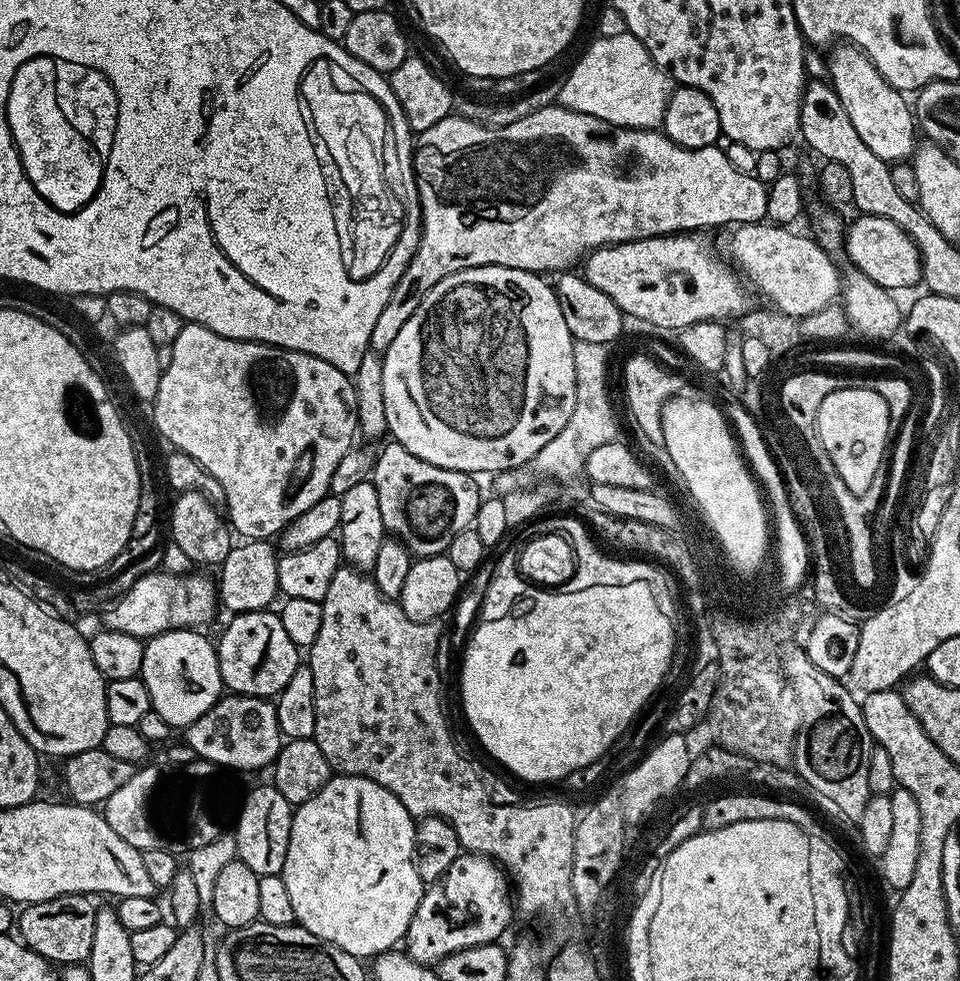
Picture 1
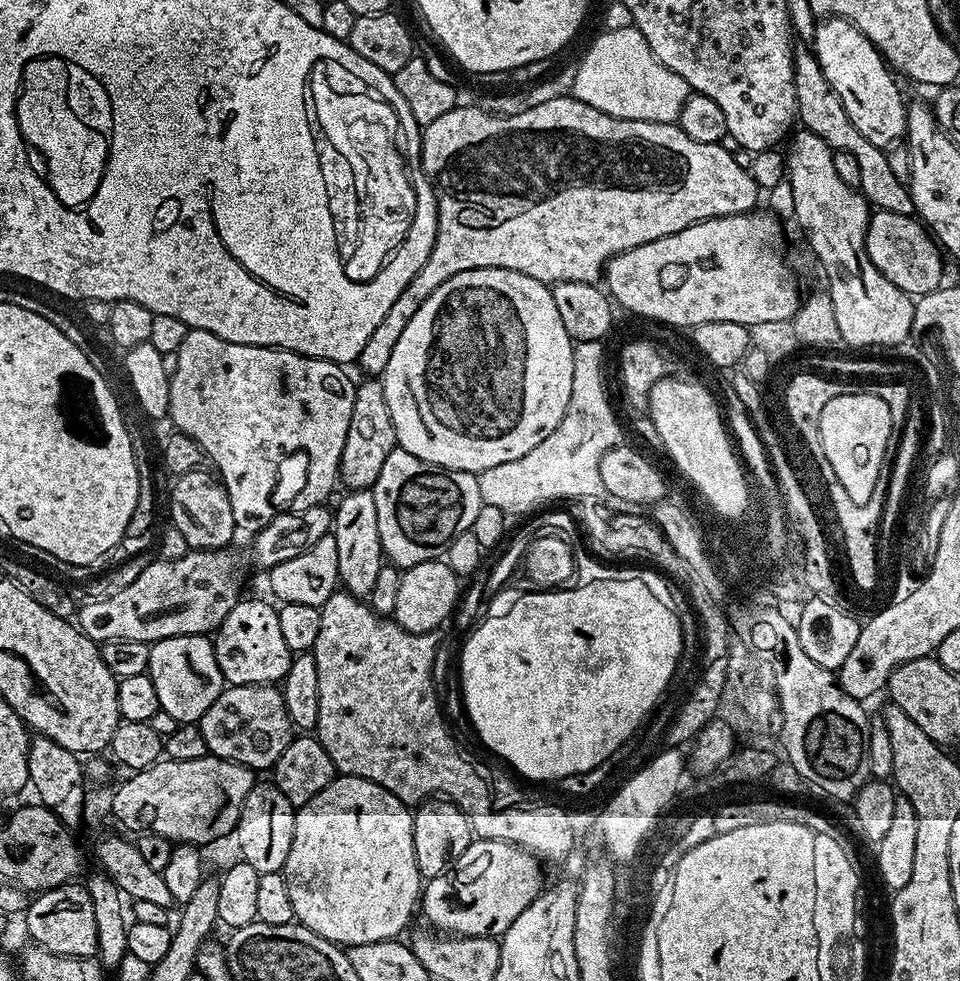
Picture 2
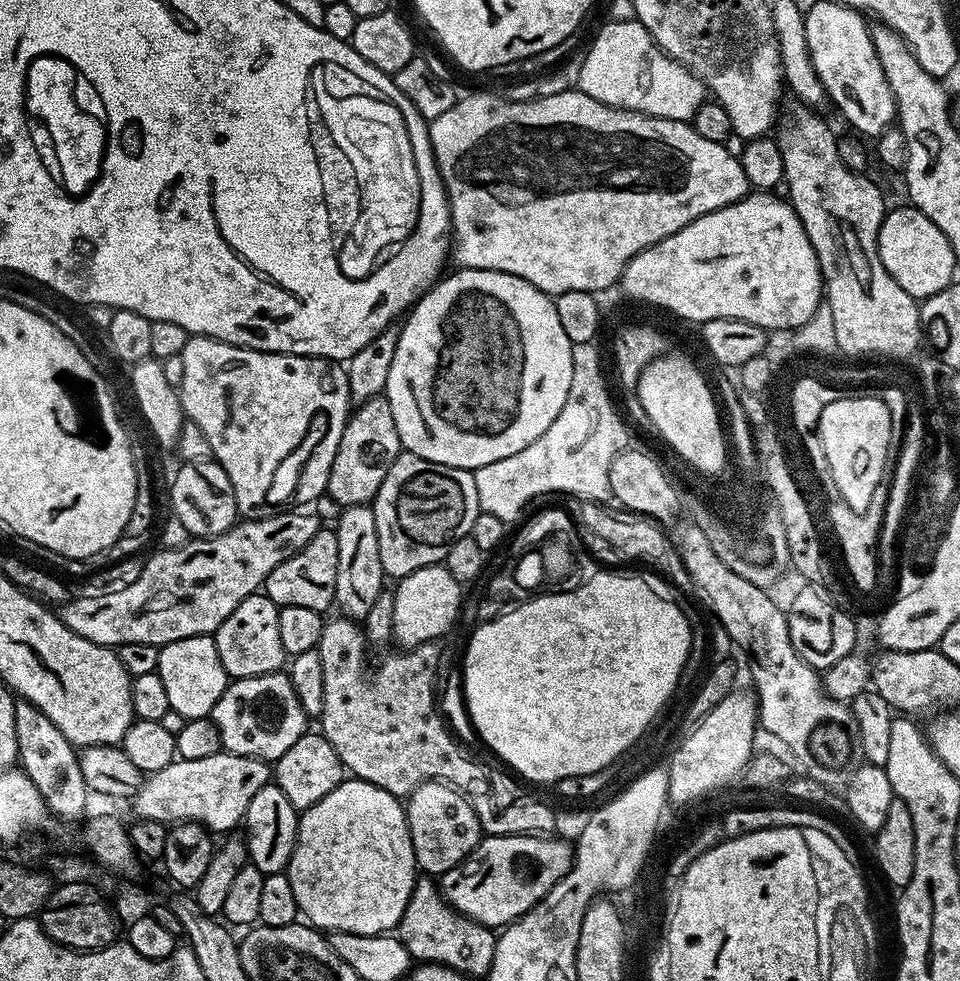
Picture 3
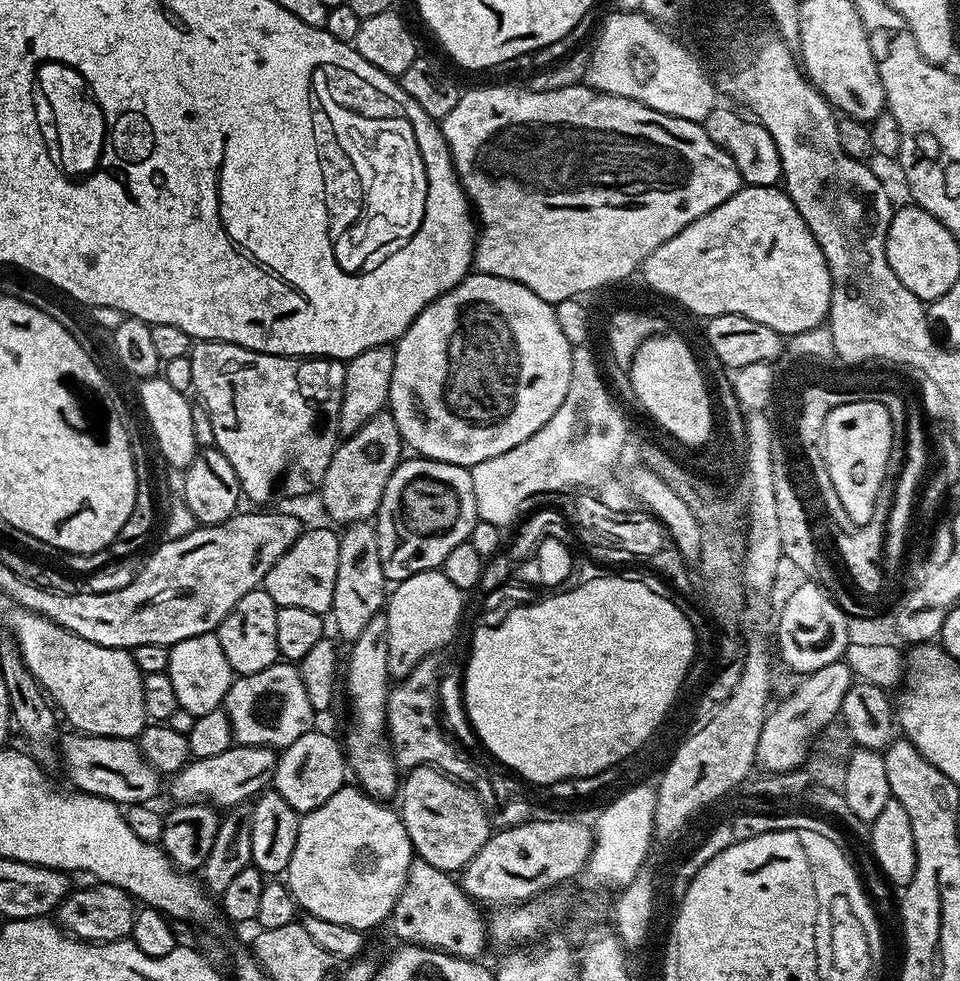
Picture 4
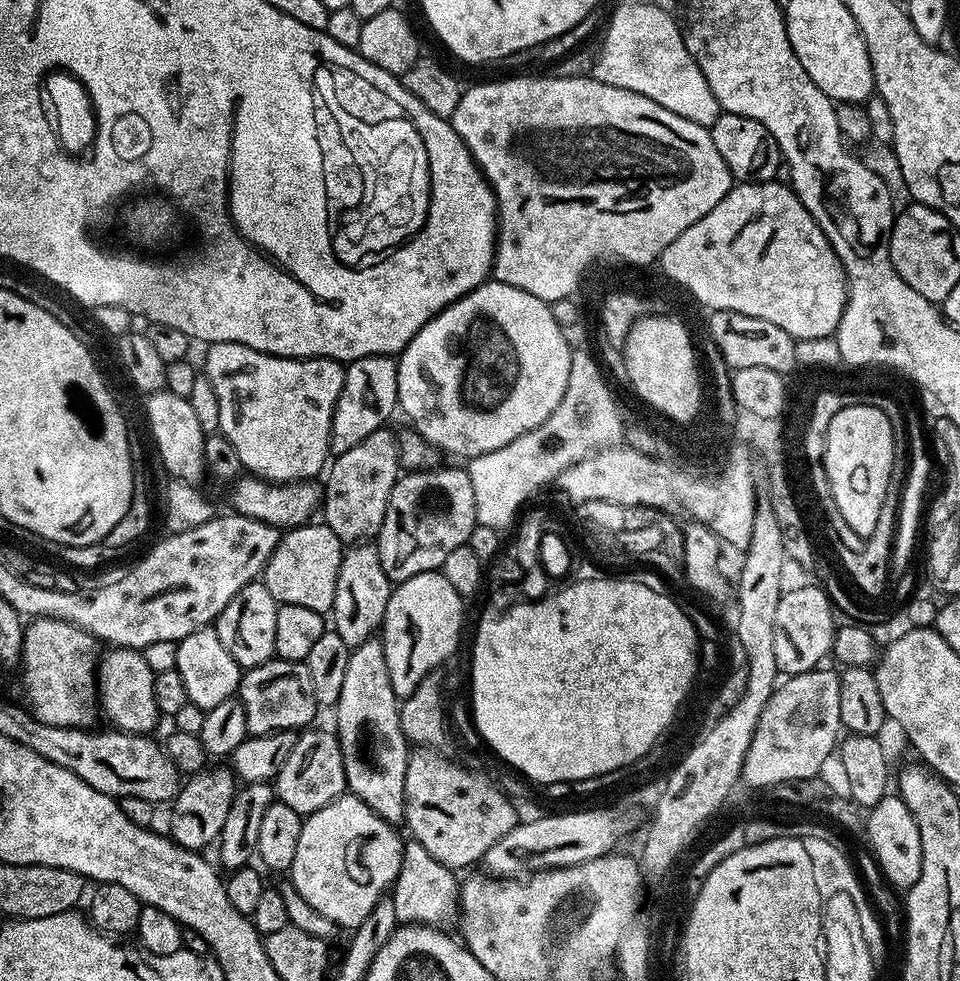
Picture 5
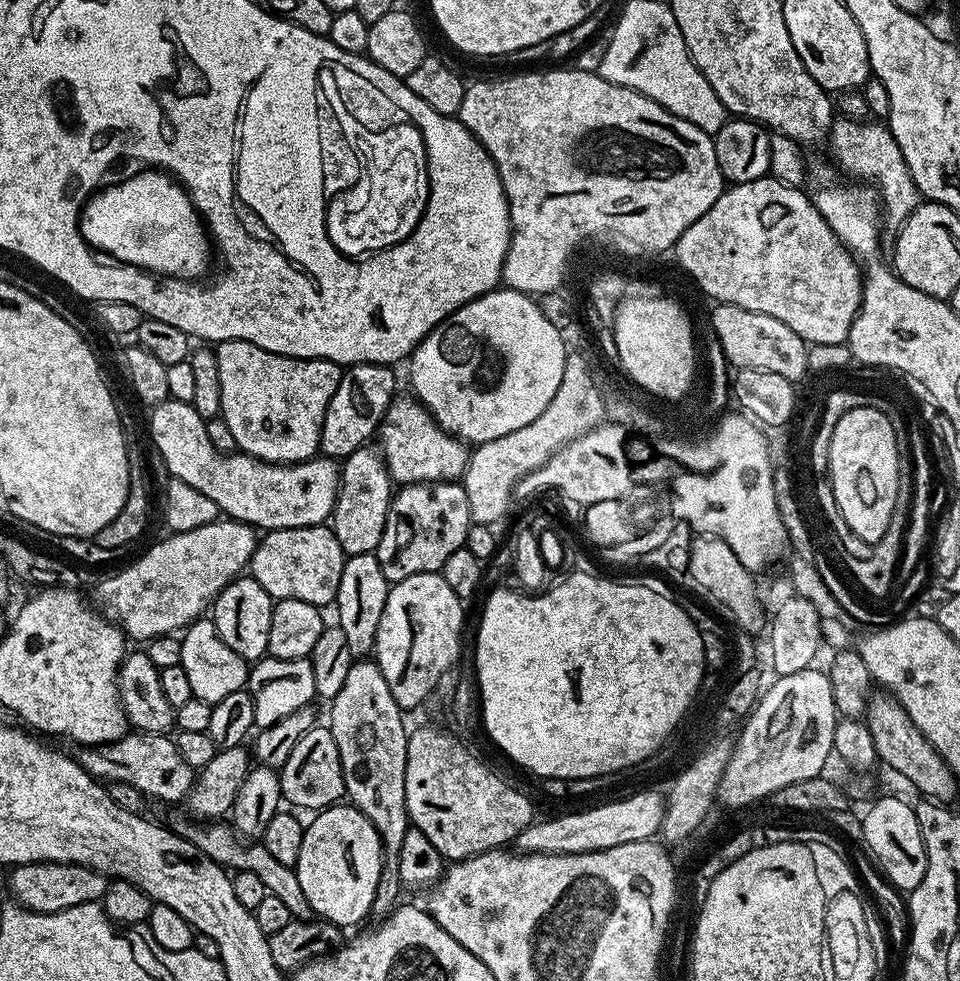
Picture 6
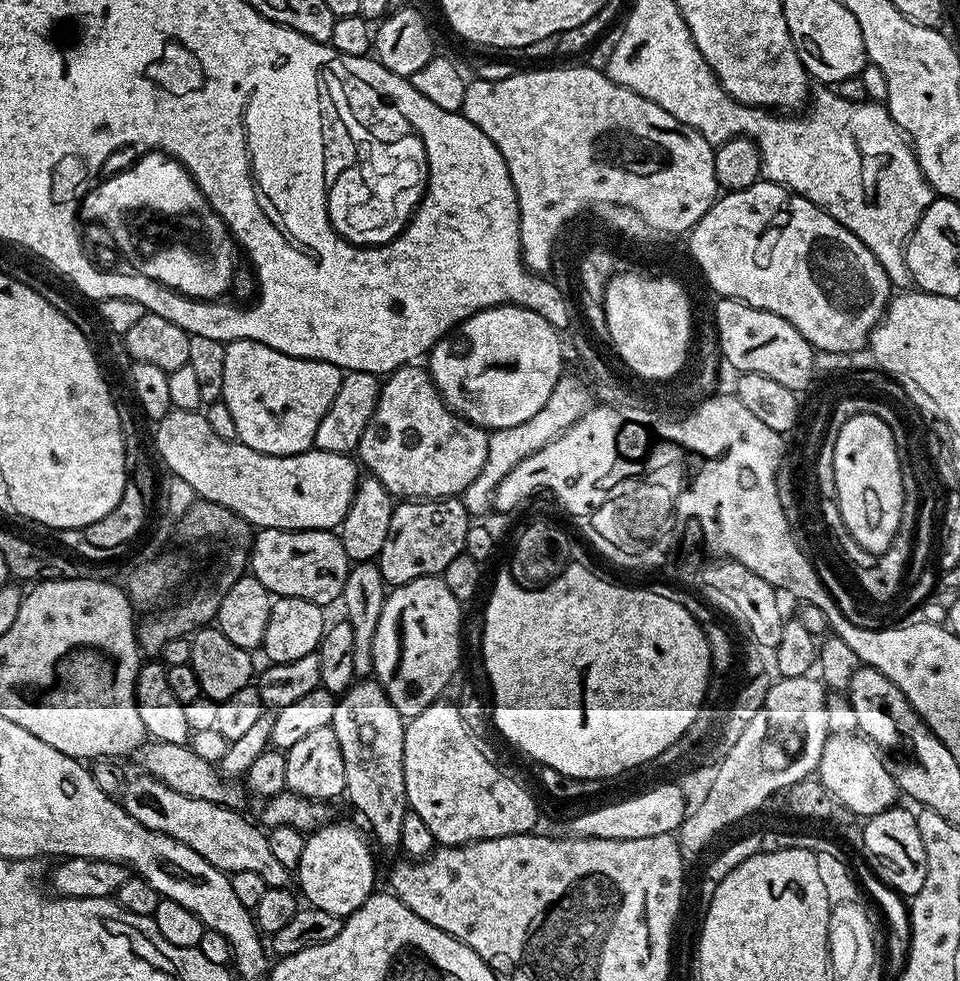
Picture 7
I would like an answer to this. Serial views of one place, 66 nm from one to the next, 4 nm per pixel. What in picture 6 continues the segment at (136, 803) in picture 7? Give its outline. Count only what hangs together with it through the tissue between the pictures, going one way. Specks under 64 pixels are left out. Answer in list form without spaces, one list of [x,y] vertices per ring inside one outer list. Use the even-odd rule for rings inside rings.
[[[208,822],[203,826],[196,826],[200,828],[191,828],[190,825],[184,824],[179,825],[178,831],[181,836],[188,837],[193,844],[196,844],[206,853],[215,864],[223,866],[228,870],[239,870],[241,872],[253,872],[258,874],[258,878],[262,878],[262,882],[266,886],[268,895],[277,896],[282,898],[282,902],[286,902],[286,906],[290,909],[290,914],[298,920],[303,920],[305,922],[311,921],[313,919],[314,913],[310,902],[306,902],[306,894],[302,894],[302,886],[298,883],[298,874],[295,868],[290,866],[282,866],[282,862],[278,862],[278,858],[274,858],[270,854],[270,850],[264,848],[263,843],[260,842],[242,842],[241,837],[237,836],[235,831],[227,823],[224,822]]]

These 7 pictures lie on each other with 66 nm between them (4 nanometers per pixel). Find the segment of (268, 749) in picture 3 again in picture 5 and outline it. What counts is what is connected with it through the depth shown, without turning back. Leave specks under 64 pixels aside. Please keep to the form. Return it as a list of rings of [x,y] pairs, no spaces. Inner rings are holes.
[[[273,658],[262,666],[247,669],[241,675],[238,698],[243,702],[251,735],[295,731],[309,727],[318,711],[309,668],[303,661]]]

